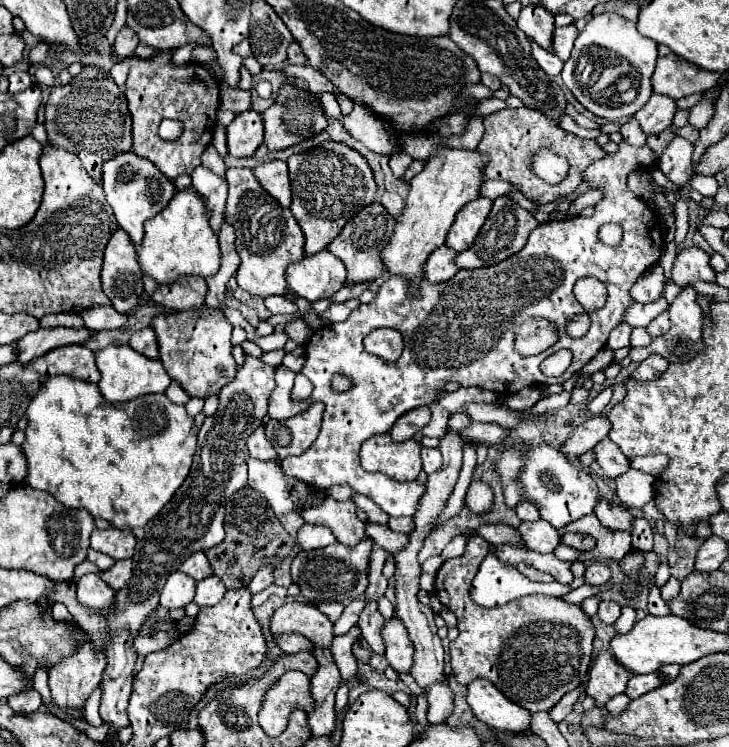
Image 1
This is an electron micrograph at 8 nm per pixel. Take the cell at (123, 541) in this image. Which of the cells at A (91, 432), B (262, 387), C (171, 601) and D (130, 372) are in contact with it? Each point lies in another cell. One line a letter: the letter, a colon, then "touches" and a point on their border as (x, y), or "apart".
A: touches (120, 528)
B: touches (135, 541)
C: apart
D: apart

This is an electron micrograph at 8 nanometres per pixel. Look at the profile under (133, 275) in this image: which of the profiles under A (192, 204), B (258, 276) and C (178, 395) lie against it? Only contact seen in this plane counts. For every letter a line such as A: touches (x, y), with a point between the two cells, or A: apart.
A: touches (137, 261)
B: apart
C: apart

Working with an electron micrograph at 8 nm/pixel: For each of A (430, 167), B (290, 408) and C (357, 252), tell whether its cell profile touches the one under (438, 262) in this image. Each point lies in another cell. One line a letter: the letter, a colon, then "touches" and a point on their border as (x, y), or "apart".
A: touches (428, 257)
B: touches (440, 282)
C: apart

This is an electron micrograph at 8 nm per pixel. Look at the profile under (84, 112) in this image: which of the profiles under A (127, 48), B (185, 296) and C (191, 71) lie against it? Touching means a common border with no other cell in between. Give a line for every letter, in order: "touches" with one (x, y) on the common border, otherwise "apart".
A: apart
B: apart
C: touches (130, 116)

